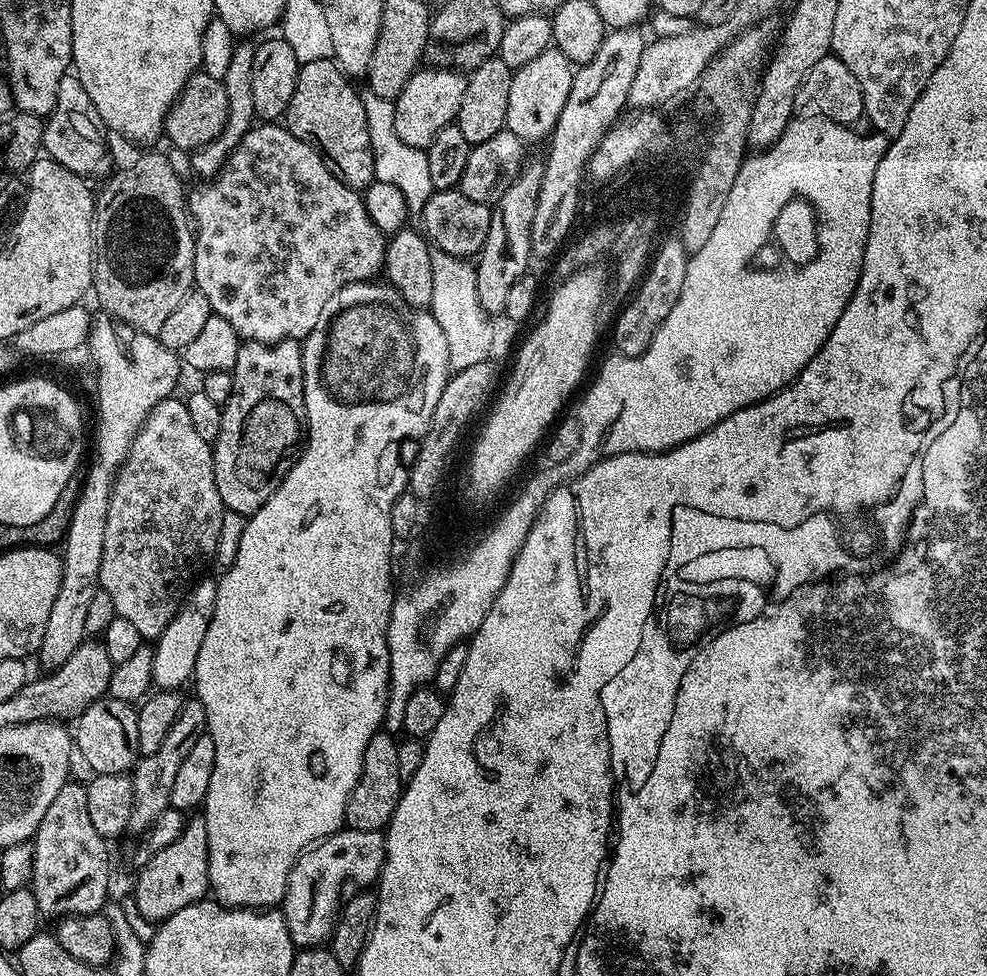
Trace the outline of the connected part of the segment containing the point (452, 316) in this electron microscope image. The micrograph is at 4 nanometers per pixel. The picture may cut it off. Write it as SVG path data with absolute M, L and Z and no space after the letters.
M434 248L431 252L431 269L434 287L428 308L446 334L449 369L460 371L489 359L494 344L494 328L489 313L477 298L475 267L461 257L448 255L445 251Z

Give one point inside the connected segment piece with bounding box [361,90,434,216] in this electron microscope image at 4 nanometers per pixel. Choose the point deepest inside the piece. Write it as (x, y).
(396, 163)

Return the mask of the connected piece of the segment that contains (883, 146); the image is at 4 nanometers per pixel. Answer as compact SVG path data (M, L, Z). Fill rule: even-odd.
M796 118L791 123L792 132L780 133L784 140L780 149L771 143L755 156L749 155L738 170L734 190L726 197L726 206L722 206L722 215L710 238L706 238L702 250L688 256L682 294L678 294L678 302L674 302L674 310L666 314L662 326L658 326L650 346L637 356L612 354L593 378L588 393L580 400L582 446L578 446L578 454L569 458L567 471L579 474L597 460L619 452L668 452L703 432L711 432L715 424L730 418L730 414L759 404L796 380L810 358L822 350L830 330L838 326L838 318L842 318L842 310L846 310L862 274L870 234L874 170L878 170L890 140L879 134L859 136L855 127L830 120ZM797 198L806 200L813 209L816 207L820 215L818 223L822 225L822 234L826 234L825 256L794 278L751 276L744 272L744 260L764 240L764 232L772 226L772 216Z

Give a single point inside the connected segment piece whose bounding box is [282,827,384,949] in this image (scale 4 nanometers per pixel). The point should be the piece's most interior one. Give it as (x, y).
(310, 906)

